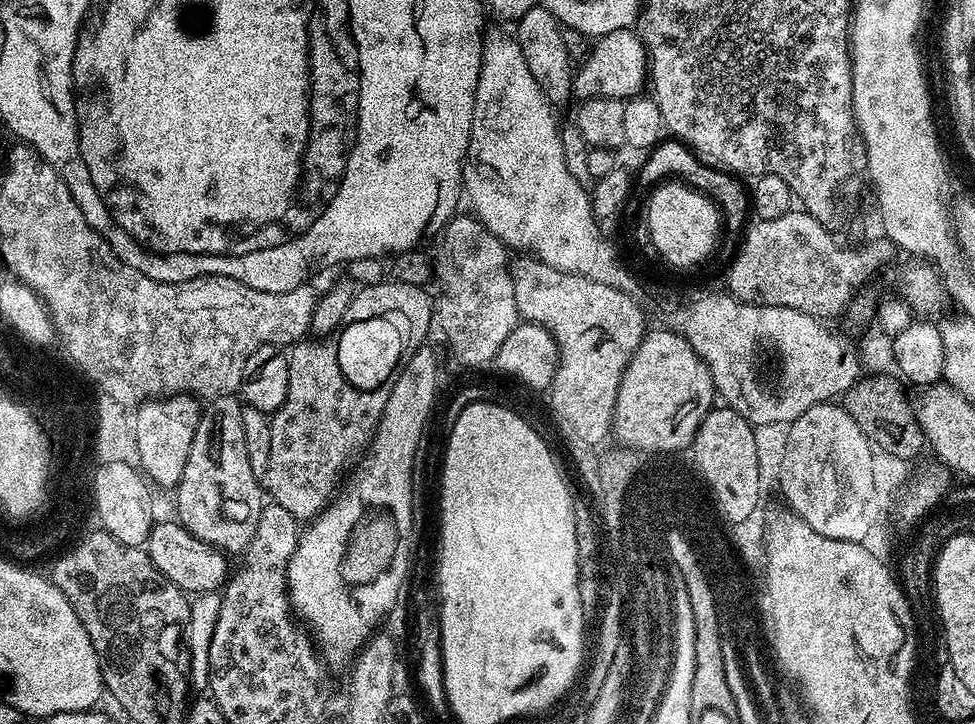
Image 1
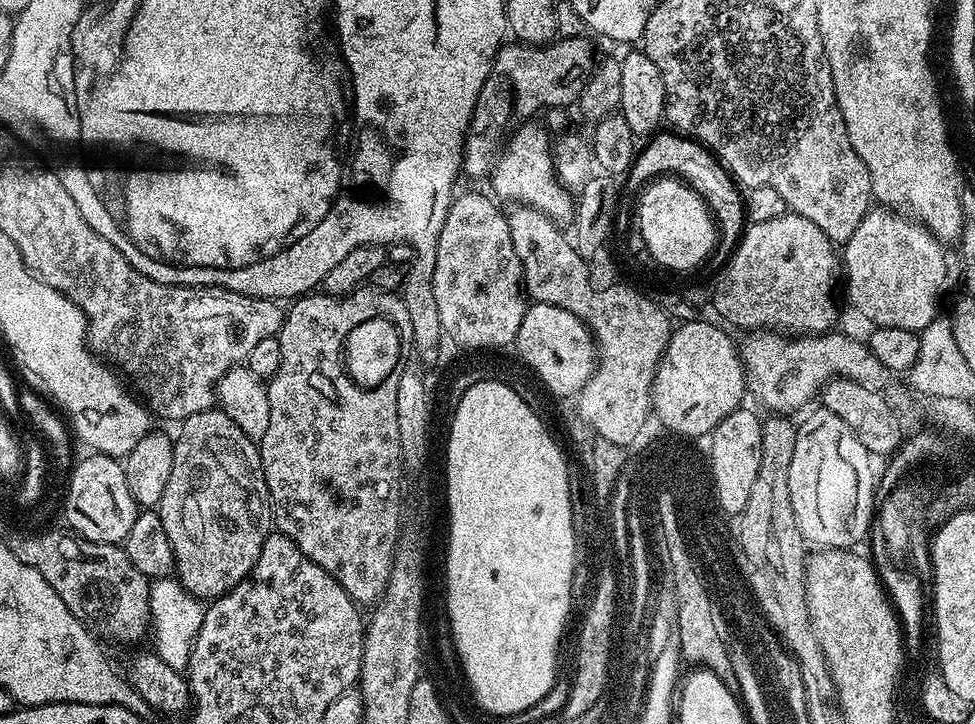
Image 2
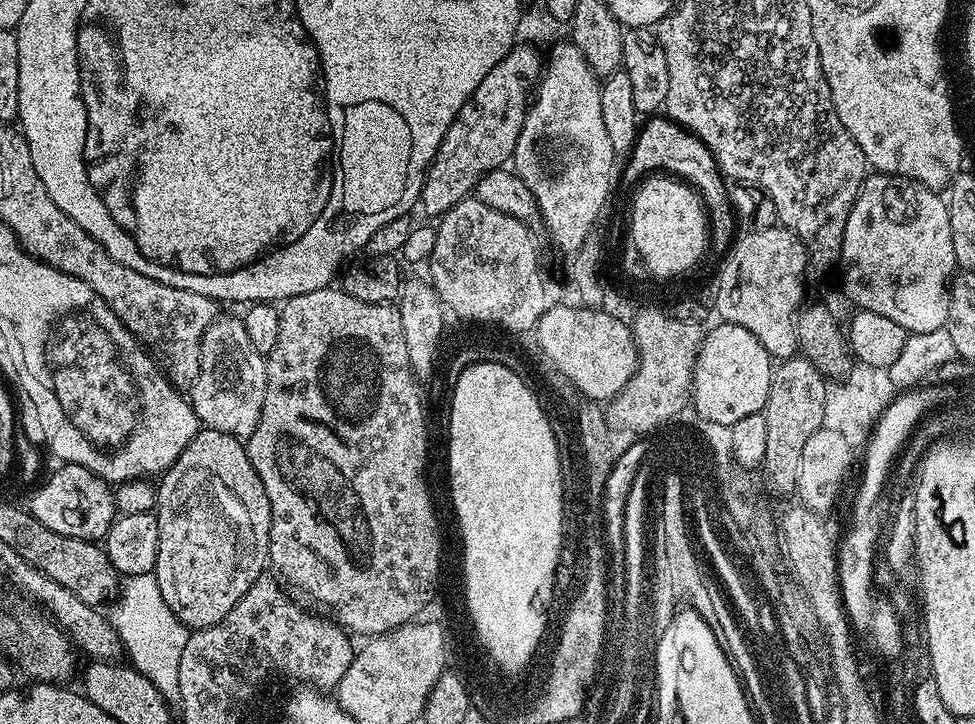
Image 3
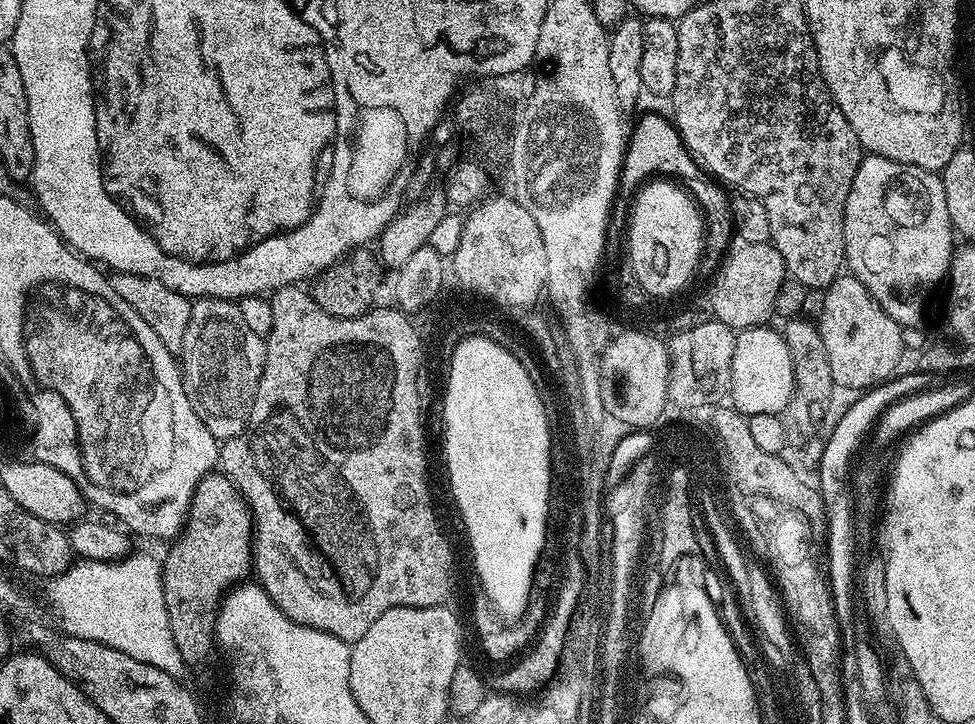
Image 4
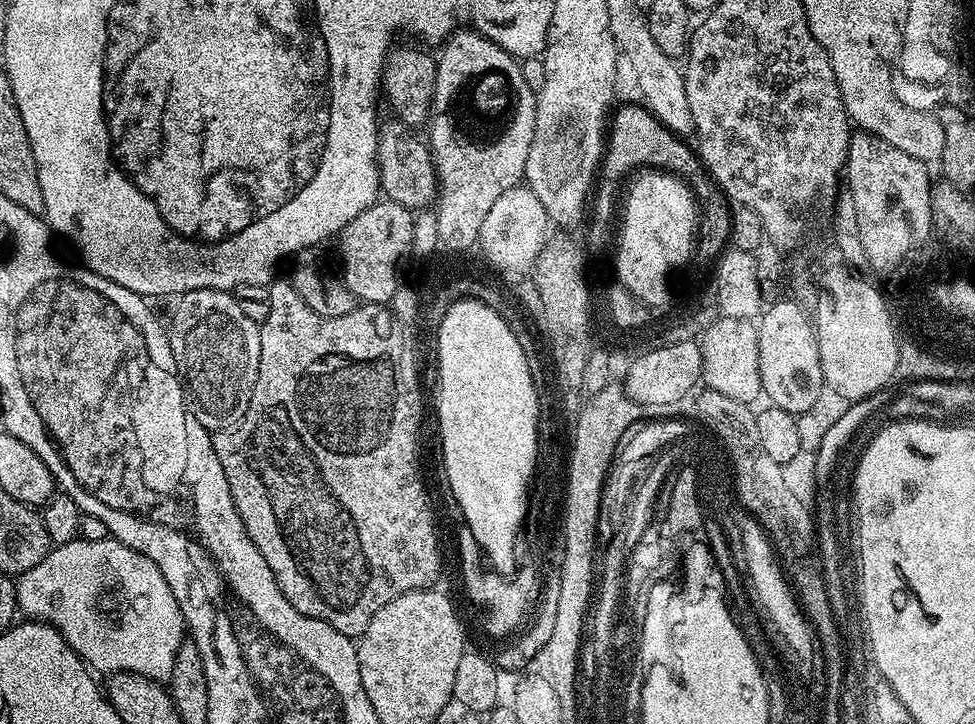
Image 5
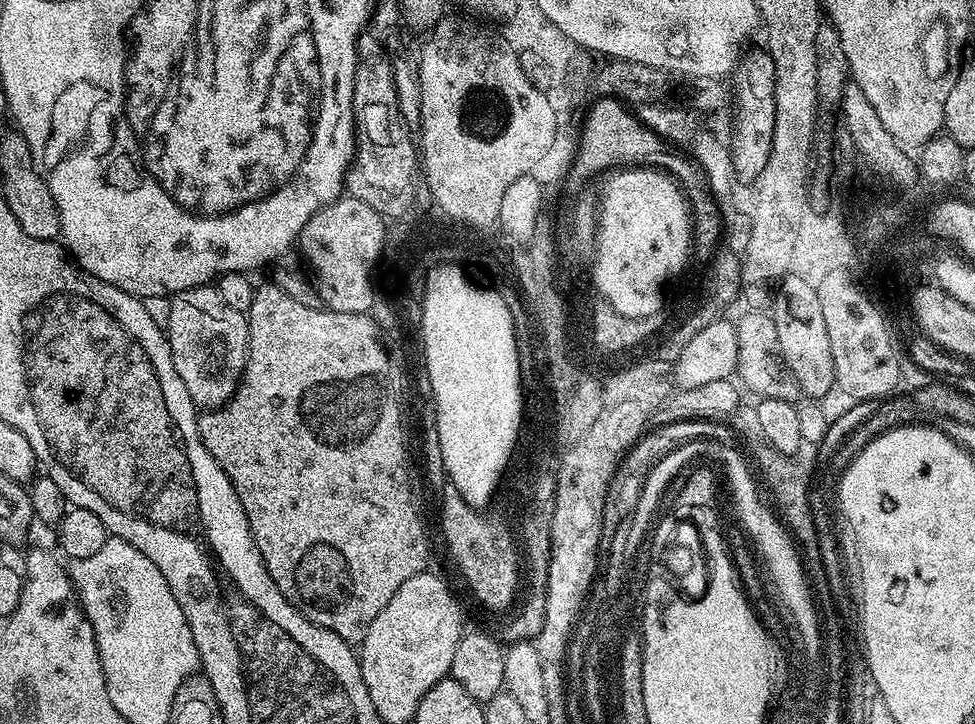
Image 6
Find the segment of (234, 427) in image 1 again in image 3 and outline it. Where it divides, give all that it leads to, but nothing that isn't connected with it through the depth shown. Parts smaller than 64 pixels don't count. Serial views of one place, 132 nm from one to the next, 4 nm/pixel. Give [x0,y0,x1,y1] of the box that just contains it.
[155,428,270,630]

